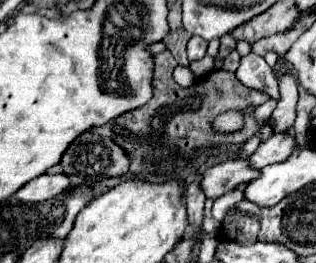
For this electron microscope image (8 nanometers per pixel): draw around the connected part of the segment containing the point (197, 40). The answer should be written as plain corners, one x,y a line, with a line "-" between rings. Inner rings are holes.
191,37
187,43
187,55
191,61
203,59
207,53
207,41
203,37

